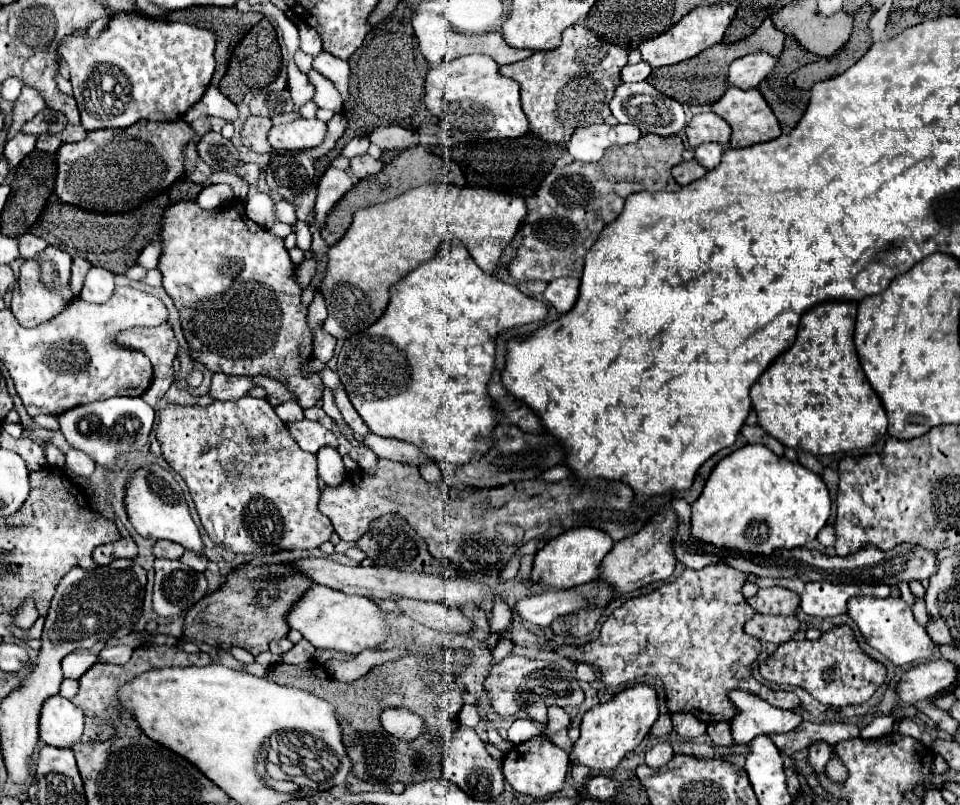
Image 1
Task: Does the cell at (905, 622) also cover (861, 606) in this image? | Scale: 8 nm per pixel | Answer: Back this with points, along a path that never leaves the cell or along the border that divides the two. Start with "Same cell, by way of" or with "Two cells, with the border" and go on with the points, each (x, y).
Same cell, by way of (888, 627)

